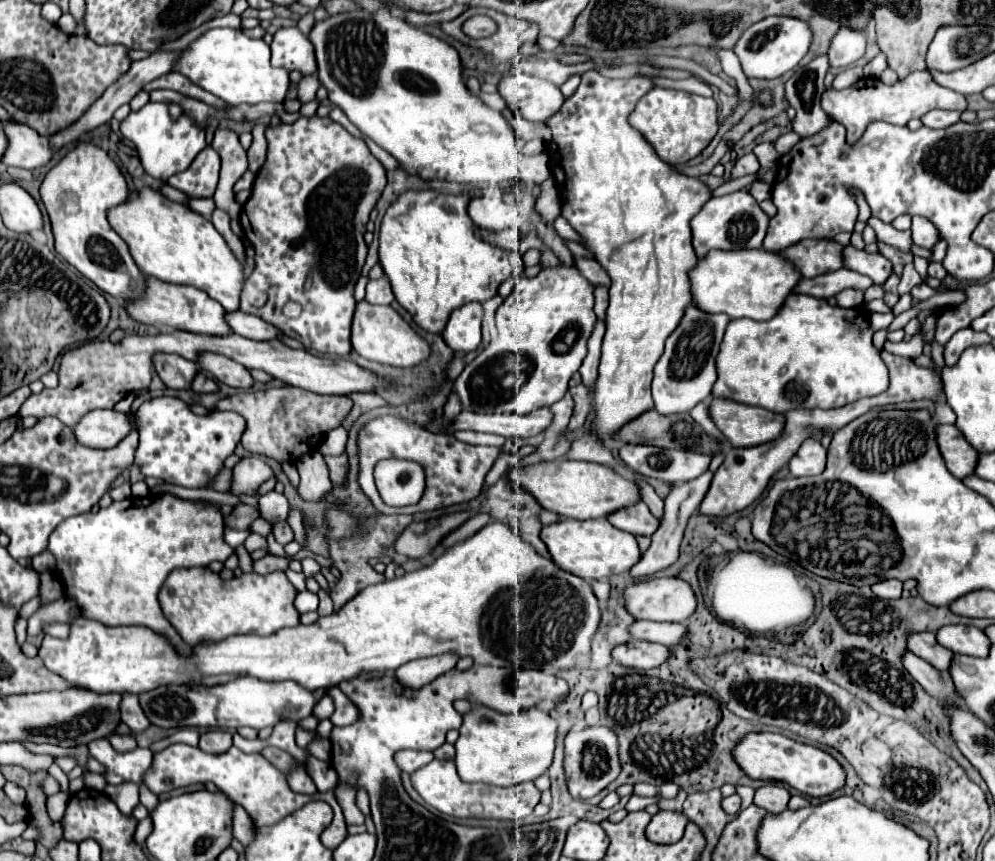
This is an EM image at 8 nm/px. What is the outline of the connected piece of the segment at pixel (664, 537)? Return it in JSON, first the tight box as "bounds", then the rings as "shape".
{"bounds":[631,471,713,579],"shape":[[[705,471],[701,477],[689,481],[689,483],[683,483],[679,487],[673,487],[669,497],[665,499],[665,507],[663,507],[663,517],[659,519],[659,527],[657,531],[651,535],[651,545],[649,549],[641,555],[641,559],[631,567],[631,577],[639,579],[639,577],[645,577],[645,575],[651,575],[655,571],[661,571],[665,567],[669,567],[671,563],[677,561],[679,557],[679,545],[681,545],[681,539],[683,539],[683,531],[687,527],[687,521],[689,517],[699,509],[703,497],[707,495],[709,491],[709,485],[711,485],[711,479],[713,479],[713,471]]]}

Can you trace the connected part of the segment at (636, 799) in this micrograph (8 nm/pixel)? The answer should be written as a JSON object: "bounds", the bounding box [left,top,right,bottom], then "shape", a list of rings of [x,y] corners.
{"bounds":[625,795,657,812],"shape":[[[631,795],[629,797],[629,801],[627,801],[627,805],[625,805],[625,809],[627,812],[639,811],[639,809],[645,809],[647,805],[657,803],[657,799],[655,797],[639,797],[639,795]]]}

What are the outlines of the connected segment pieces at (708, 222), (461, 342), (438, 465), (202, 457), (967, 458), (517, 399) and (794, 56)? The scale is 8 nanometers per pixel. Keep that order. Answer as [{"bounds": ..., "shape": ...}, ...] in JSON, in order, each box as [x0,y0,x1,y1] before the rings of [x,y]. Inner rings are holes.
[{"bounds":[691,189,769,259],"shape":[[[741,189],[723,197],[713,197],[691,221],[695,253],[703,259],[711,249],[759,249],[763,245],[767,225],[769,217],[747,191]]]},{"bounds":[443,301,483,351],"shape":[[[471,301],[455,309],[443,329],[443,339],[453,351],[477,351],[481,345],[481,317],[483,309],[479,301]]]},{"bounds":[359,417,499,515],"shape":[[[379,417],[369,421],[361,433],[359,433],[359,485],[365,491],[365,495],[371,499],[375,509],[385,515],[413,515],[421,511],[435,511],[449,505],[459,505],[475,499],[483,487],[485,475],[493,467],[495,459],[499,455],[497,447],[481,447],[481,445],[469,445],[463,441],[457,441],[453,435],[441,435],[431,433],[423,427],[417,427],[401,417]],[[381,459],[407,459],[415,461],[425,471],[425,493],[417,505],[407,507],[389,507],[381,501],[375,481],[373,481],[373,469],[377,461]]]},{"bounds":[135,397,247,487],"shape":[[[177,397],[149,399],[139,407],[137,417],[139,417],[139,447],[135,453],[135,465],[147,477],[159,477],[165,479],[167,483],[183,485],[183,487],[205,487],[223,469],[223,461],[229,455],[233,455],[247,427],[245,419],[235,411],[211,411],[209,415],[195,415]]]},{"bounds":[937,425,977,479],"shape":[[[937,425],[937,445],[945,459],[949,473],[957,479],[965,479],[977,465],[977,451],[961,437],[955,425]]]},{"bounds":[455,265,597,413],"shape":[[[575,265],[545,267],[535,277],[521,275],[513,293],[497,309],[495,321],[499,337],[467,365],[455,381],[455,391],[463,403],[463,409],[477,413],[531,413],[533,409],[551,407],[557,403],[565,395],[571,375],[581,367],[587,355],[587,341],[597,323],[593,313],[593,291],[595,287],[577,271]]]},{"bounds":[733,17,811,79],"shape":[[[767,17],[749,29],[743,31],[739,41],[733,47],[733,53],[739,57],[743,73],[749,79],[777,79],[783,73],[797,67],[803,55],[809,51],[811,33],[805,21],[793,17]]]}]

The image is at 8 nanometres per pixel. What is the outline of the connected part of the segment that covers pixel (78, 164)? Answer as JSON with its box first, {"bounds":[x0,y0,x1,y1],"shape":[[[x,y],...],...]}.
{"bounds":[41,143,145,299],"shape":[[[79,143],[75,149],[71,149],[43,179],[41,183],[41,201],[47,209],[47,215],[51,219],[51,231],[55,237],[55,251],[69,263],[73,265],[81,275],[91,279],[99,289],[105,293],[117,297],[117,299],[127,299],[127,297],[139,297],[145,289],[145,277],[137,269],[125,241],[109,227],[107,221],[107,209],[115,207],[119,203],[125,203],[129,199],[127,191],[127,181],[123,173],[119,171],[117,163],[103,151],[101,147],[93,143]]]}

